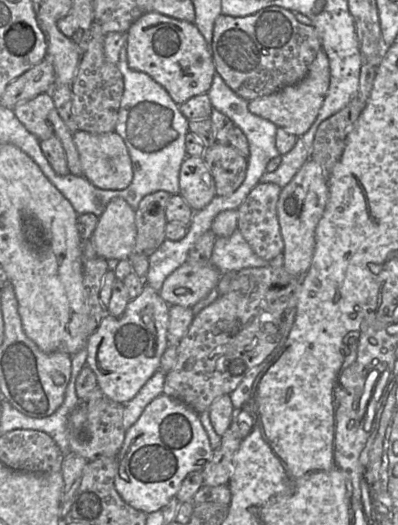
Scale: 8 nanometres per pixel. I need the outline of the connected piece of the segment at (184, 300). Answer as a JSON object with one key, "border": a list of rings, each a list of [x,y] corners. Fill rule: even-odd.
{"border":[[[185,262],[165,279],[158,294],[170,306],[193,308],[217,287],[221,276],[221,272],[210,262]]]}

